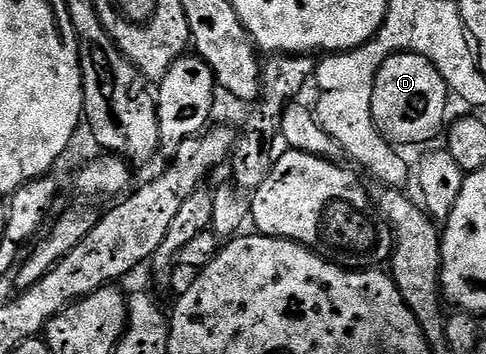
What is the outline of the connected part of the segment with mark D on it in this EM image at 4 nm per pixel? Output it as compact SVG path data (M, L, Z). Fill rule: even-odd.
M395 53L382 63L376 82L372 84L372 118L380 136L391 141L393 145L424 145L427 141L434 140L439 133L441 136L446 125L444 116L448 113L448 97L450 98L448 85L425 57L418 53Z

